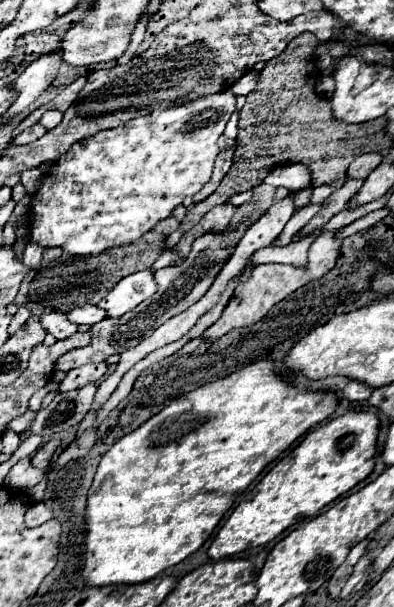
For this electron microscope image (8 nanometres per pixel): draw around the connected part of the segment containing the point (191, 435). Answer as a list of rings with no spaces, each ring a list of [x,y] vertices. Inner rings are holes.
[[[254,361],[254,363],[248,363],[246,367],[238,369],[236,373],[230,373],[222,379],[206,383],[206,385],[174,399],[168,407],[164,407],[160,413],[150,417],[138,429],[134,429],[132,433],[118,439],[102,455],[102,459],[98,463],[98,471],[92,481],[92,487],[88,491],[88,499],[86,499],[86,509],[84,509],[86,537],[84,537],[84,567],[82,567],[82,579],[86,581],[86,585],[100,587],[100,585],[118,585],[118,583],[132,585],[132,583],[150,581],[156,575],[160,575],[164,569],[174,567],[176,563],[186,559],[190,553],[200,549],[200,545],[212,535],[212,531],[218,525],[218,521],[222,519],[222,515],[232,507],[236,497],[260,475],[260,471],[268,463],[278,459],[300,435],[304,435],[306,431],[310,431],[312,427],[322,423],[326,417],[330,417],[330,413],[334,413],[334,409],[336,409],[336,403],[338,403],[338,397],[334,393],[330,393],[330,391],[296,391],[292,385],[282,381],[280,375],[276,375],[270,361]]]

